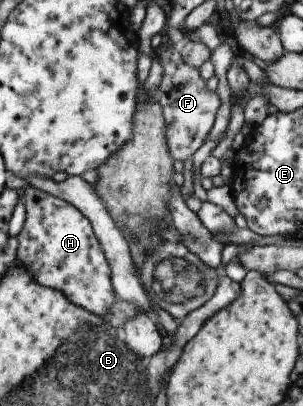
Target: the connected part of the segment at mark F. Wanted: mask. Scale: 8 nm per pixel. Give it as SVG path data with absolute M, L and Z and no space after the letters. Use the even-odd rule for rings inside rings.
M168 46L155 54L163 69L162 80L156 88L154 99L160 106L164 120L164 140L166 140L168 154L172 160L183 161L191 158L202 145L202 140L209 133L220 104L214 90L208 90L204 80L200 78L198 69L184 64L176 47Z

